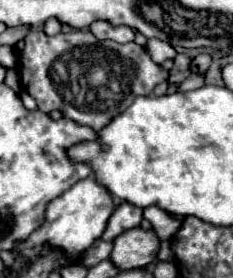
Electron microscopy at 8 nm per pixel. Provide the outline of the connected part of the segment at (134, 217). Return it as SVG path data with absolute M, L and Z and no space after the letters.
M121 203L113 215L109 217L107 221L107 227L101 235L103 241L113 241L119 233L127 231L127 229L133 229L133 227L139 227L139 223L143 221L143 209L135 207L135 205L127 205L127 203Z

